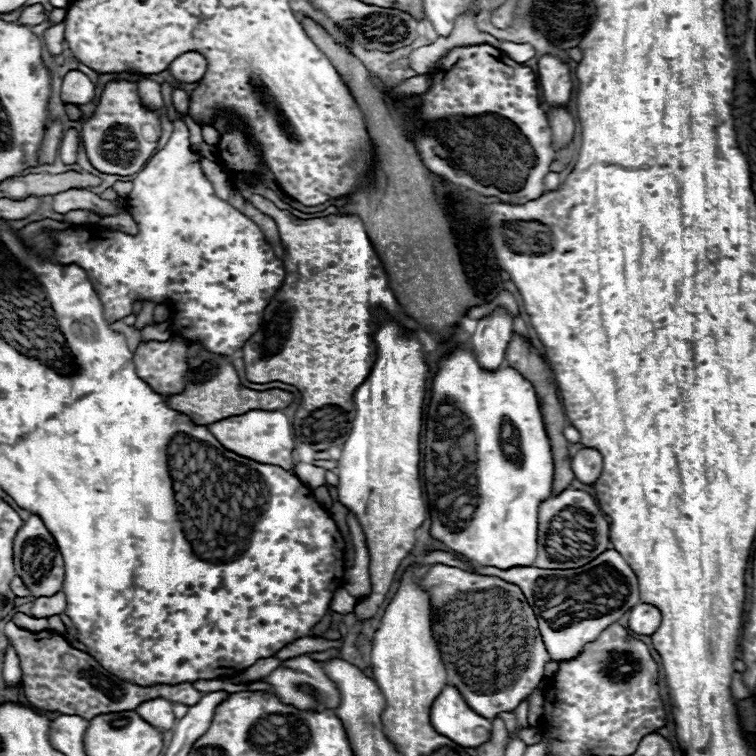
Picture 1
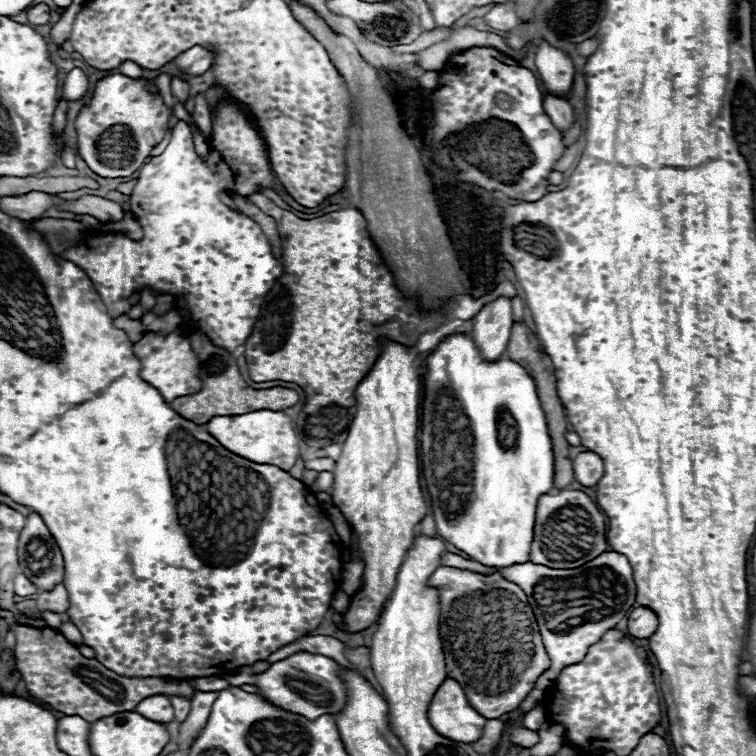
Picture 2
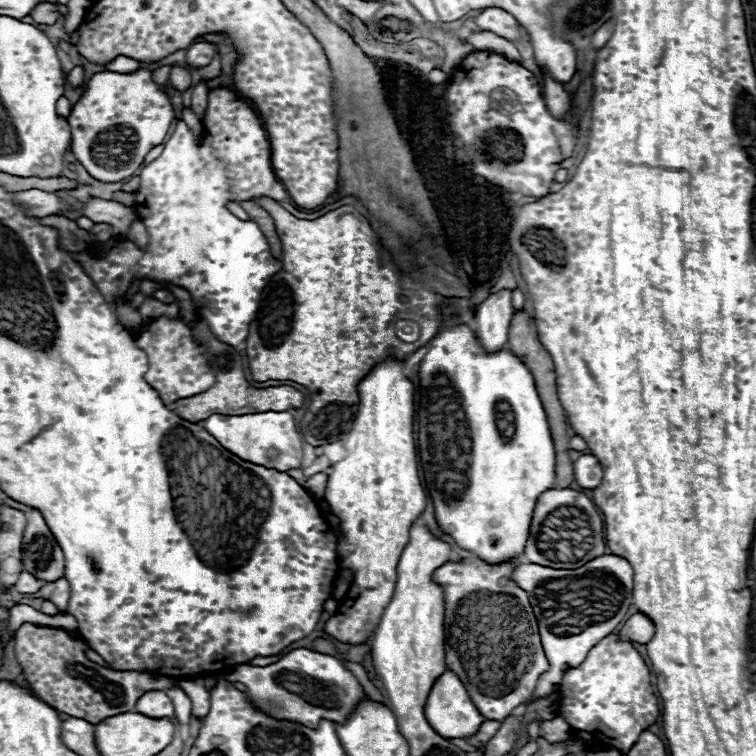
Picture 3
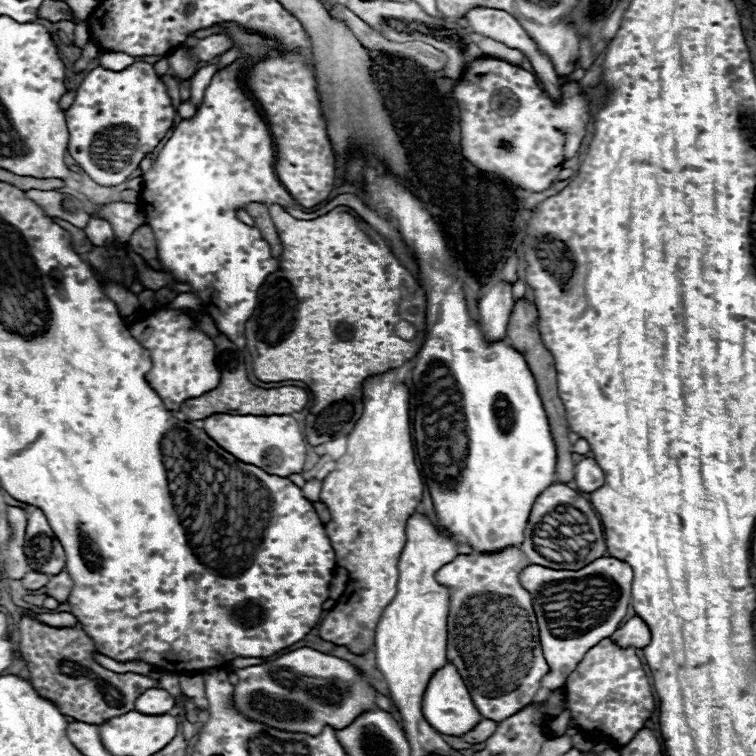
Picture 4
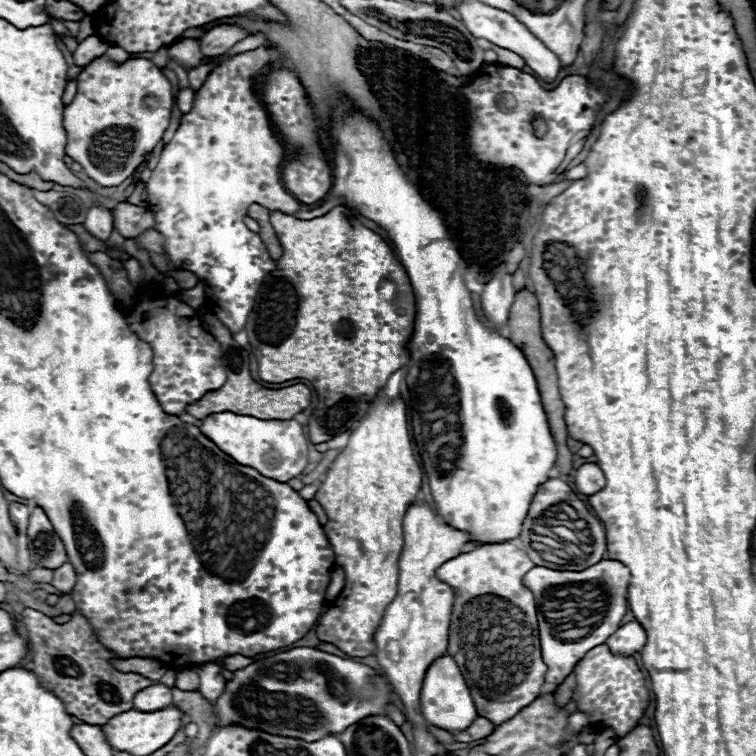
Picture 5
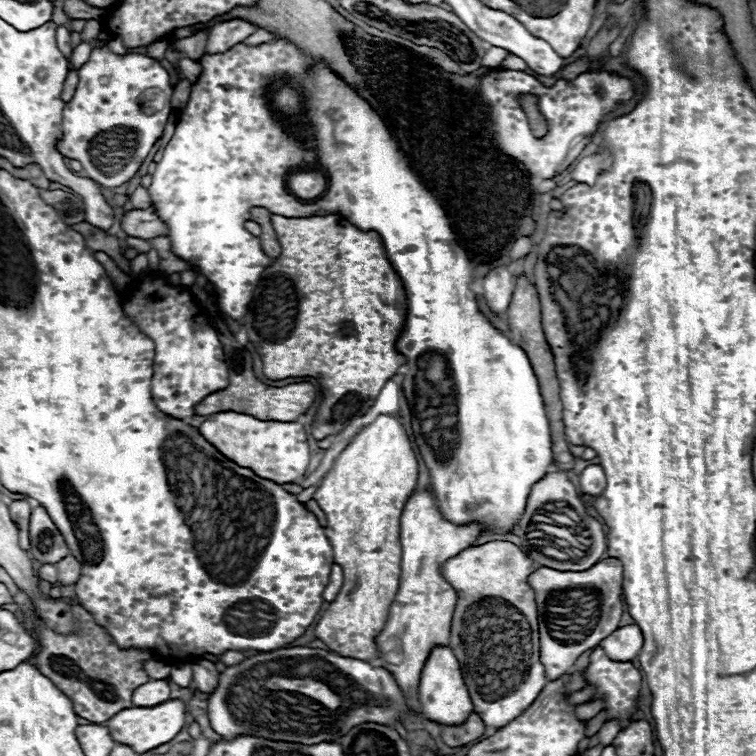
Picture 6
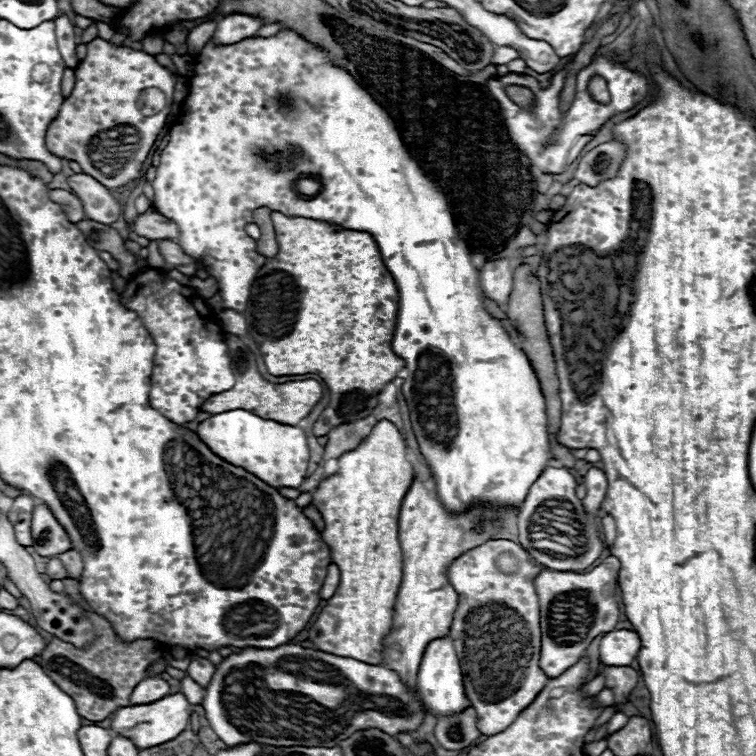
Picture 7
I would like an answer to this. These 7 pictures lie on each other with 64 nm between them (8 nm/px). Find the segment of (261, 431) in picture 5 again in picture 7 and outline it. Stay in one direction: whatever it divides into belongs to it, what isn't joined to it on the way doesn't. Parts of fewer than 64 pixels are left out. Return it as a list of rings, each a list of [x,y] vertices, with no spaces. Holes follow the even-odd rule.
[[[228,410],[200,422],[196,434],[200,434],[200,440],[208,442],[208,446],[212,446],[212,450],[216,450],[220,458],[256,474],[270,486],[298,488],[306,478],[310,450],[306,434],[298,426],[264,420],[248,410]]]

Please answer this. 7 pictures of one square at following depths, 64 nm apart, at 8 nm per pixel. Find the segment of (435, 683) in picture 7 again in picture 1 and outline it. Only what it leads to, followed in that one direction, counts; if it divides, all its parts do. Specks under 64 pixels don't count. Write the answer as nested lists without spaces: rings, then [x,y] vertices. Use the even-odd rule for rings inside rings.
[[[444,686],[432,704],[430,722],[438,734],[464,748],[478,748],[490,740],[490,720],[476,714],[454,686]]]

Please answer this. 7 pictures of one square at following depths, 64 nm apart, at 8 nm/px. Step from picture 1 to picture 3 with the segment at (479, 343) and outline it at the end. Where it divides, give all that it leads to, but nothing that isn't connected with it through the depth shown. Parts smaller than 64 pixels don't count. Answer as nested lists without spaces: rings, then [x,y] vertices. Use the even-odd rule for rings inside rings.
[[[500,290],[484,300],[476,310],[476,338],[488,354],[504,348],[514,316],[510,290]]]

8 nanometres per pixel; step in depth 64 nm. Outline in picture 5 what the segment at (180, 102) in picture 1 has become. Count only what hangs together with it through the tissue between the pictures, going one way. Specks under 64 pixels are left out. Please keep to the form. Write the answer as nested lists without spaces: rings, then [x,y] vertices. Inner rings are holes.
[[[182,38],[182,40],[174,42],[172,46],[168,46],[168,56],[172,60],[176,60],[184,70],[196,68],[204,60],[204,56],[200,54],[198,40],[192,40],[192,38]]]

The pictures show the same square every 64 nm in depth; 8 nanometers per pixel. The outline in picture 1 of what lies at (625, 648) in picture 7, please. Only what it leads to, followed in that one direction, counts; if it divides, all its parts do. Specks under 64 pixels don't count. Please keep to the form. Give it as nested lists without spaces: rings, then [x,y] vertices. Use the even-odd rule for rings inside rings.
[[[640,602],[640,604],[632,606],[628,628],[634,630],[636,634],[650,636],[650,634],[654,634],[658,630],[660,620],[662,620],[662,614],[660,614],[660,610],[656,606]]]

